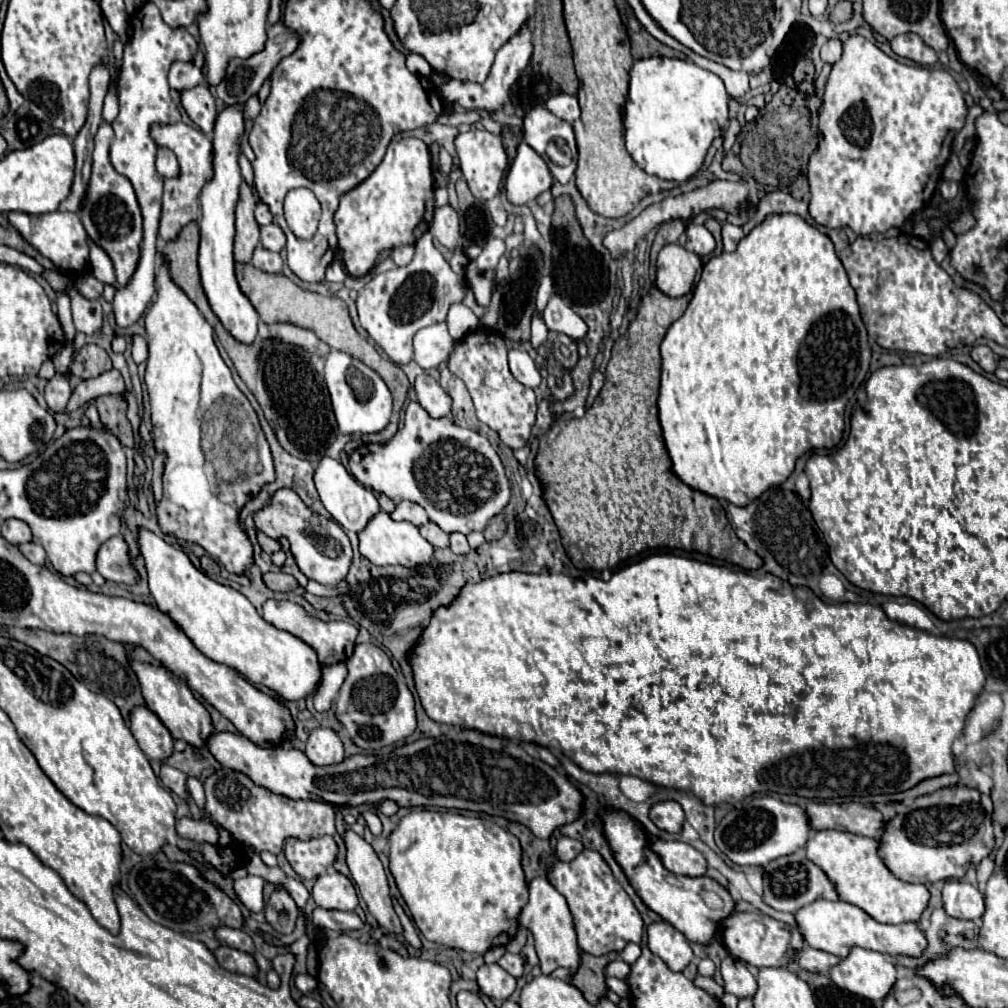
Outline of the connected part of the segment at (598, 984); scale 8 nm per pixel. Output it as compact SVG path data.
M582 951L582 963L580 963L578 971L574 973L572 983L582 991L582 995L586 997L588 1003L596 1005L602 997L606 997L606 991L608 991L606 965L616 961L618 957L620 957L618 953L594 957L594 955L586 955Z

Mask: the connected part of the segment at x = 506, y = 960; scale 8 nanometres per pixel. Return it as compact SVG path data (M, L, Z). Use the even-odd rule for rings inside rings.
M506 951L506 953L500 957L498 965L500 965L504 971L508 971L512 977L520 977L520 975L524 973L524 959L522 959L520 953L508 953L508 951Z

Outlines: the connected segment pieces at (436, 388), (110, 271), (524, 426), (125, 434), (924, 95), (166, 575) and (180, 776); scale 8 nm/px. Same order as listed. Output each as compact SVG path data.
M422 373L416 377L414 381L414 391L418 395L420 405L426 409L426 413L434 419L442 419L442 417L450 417L450 409L452 409L452 399L450 395L440 387L440 383L430 377L428 373Z
M90 245L90 249L92 249L90 251L90 273L102 283L114 283L118 287L114 279L114 267L110 263L110 257L100 247Z
M478 327L476 331L464 335L448 359L448 369L460 377L474 401L476 417L500 435L500 441L512 449L526 445L538 411L536 395L530 387L514 379L506 361L504 337L492 329Z
M106 395L96 399L96 407L100 413L100 423L108 431L112 431L122 445L134 447L132 427L126 419L126 401L122 395Z
M850 35L844 41L842 59L832 65L826 79L818 121L822 139L808 163L812 219L828 229L850 227L862 237L902 227L908 217L932 199L942 167L950 157L952 141L964 127L966 115L964 95L950 73L902 65L862 35Z
M144 527L138 529L138 547L144 557L148 587L156 607L166 613L206 657L236 669L256 685L266 685L286 701L314 693L322 667L310 645L266 623L242 593L206 577L192 565L182 549L168 545Z
M162 765L162 771L160 771L160 781L164 783L164 787L168 787L172 793L176 793L180 799L186 801L188 797L188 789L186 789L186 781L188 781L188 775L170 767L170 765Z

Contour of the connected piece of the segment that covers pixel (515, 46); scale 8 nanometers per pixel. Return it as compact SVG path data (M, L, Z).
M524 23L520 27L520 31L498 49L496 63L494 63L494 67L492 67L492 71L490 71L490 75L488 75L488 79L486 79L484 85L480 85L480 87L468 87L468 81L450 79L448 83L440 85L440 89L438 89L440 97L446 99L448 103L458 103L464 109L498 111L504 103L510 101L510 93L512 93L512 89L514 89L520 73L526 69L526 65L528 65L528 61L532 57L532 51L534 51L534 47L532 47L532 29L530 29L528 23Z

